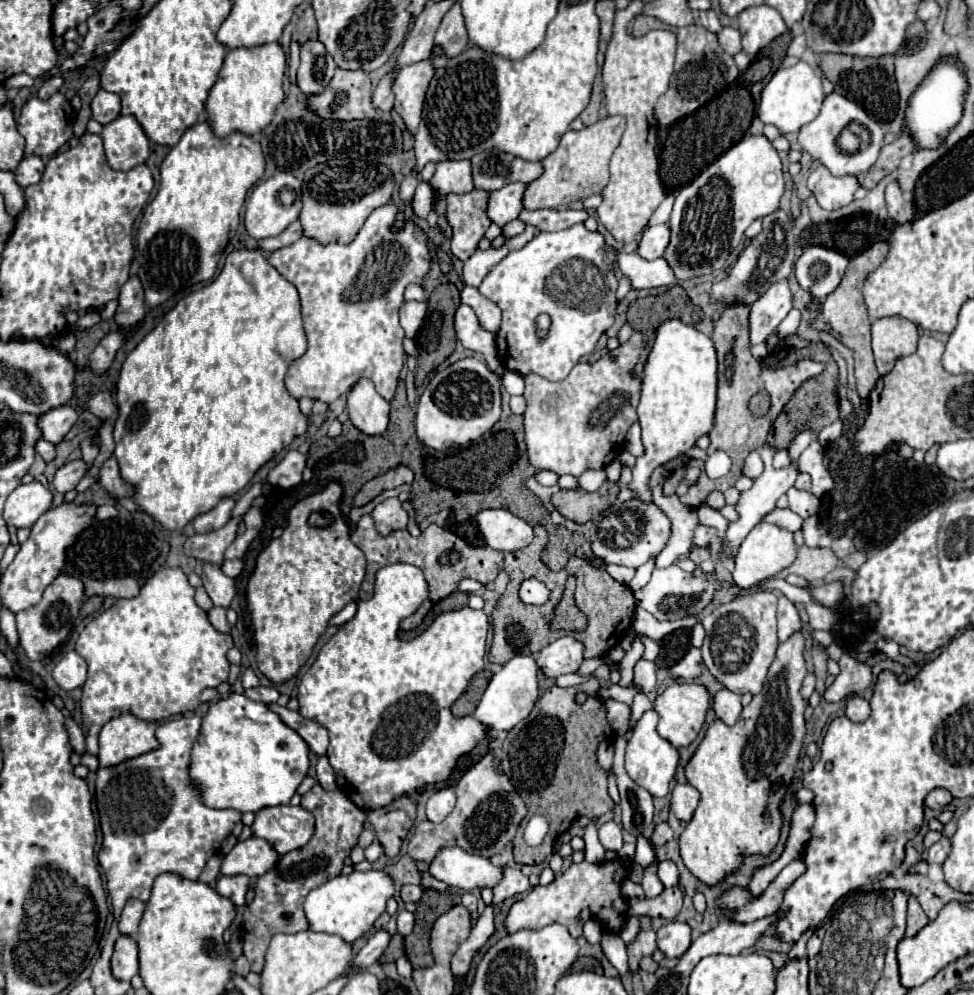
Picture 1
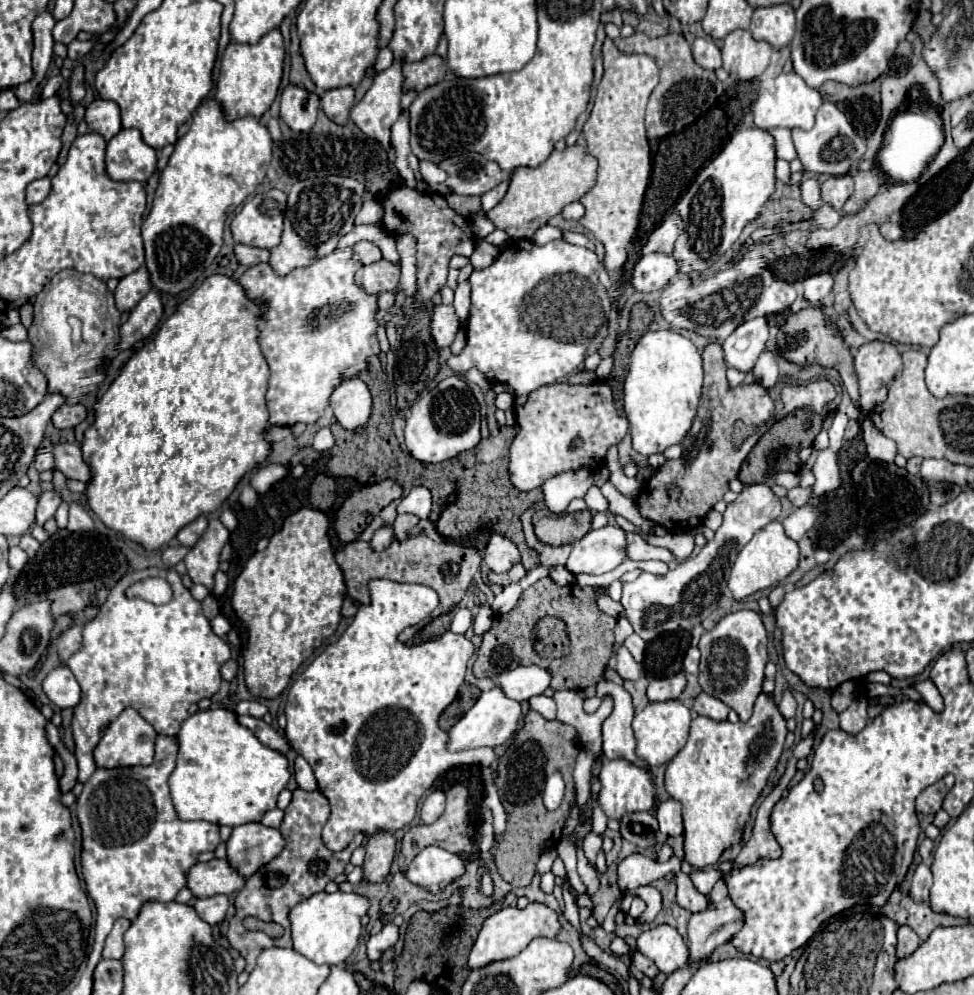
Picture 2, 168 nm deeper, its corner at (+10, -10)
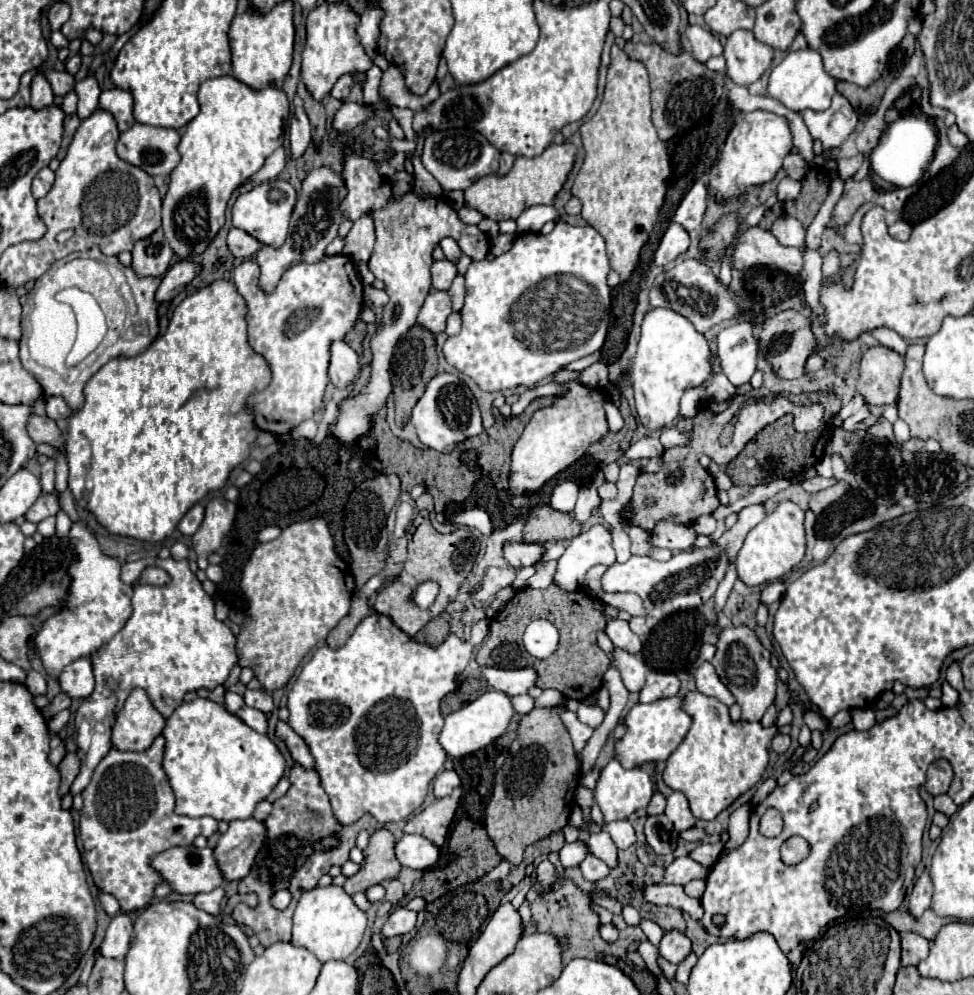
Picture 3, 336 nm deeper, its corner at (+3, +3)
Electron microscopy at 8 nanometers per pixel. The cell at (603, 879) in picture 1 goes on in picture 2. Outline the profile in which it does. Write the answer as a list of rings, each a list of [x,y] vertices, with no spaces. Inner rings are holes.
[[[529,903],[525,909],[517,909],[517,907],[507,907],[507,909],[501,909],[499,913],[491,915],[485,923],[483,923],[483,929],[473,945],[473,951],[469,955],[469,967],[471,969],[477,969],[477,967],[483,967],[485,963],[489,961],[497,961],[497,959],[507,959],[507,957],[513,957],[517,953],[521,953],[531,939],[535,937],[557,937],[557,933],[563,929],[561,921],[559,921],[559,913],[543,903]]]

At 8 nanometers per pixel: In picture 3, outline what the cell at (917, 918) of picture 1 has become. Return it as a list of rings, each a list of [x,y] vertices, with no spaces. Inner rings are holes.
[[[914,932],[902,934],[902,966],[918,966],[930,952],[930,942]]]

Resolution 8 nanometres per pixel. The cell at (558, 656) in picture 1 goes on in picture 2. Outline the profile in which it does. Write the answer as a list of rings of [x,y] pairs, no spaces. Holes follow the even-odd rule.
[[[539,665],[517,667],[497,677],[497,685],[505,691],[505,695],[517,701],[525,701],[533,695],[543,693],[549,687],[549,683],[551,683],[549,669],[539,667]]]

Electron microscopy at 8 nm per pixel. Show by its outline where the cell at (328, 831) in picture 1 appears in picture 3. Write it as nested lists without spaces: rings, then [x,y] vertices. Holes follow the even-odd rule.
[[[296,764],[290,770],[288,780],[290,780],[290,790],[272,804],[272,812],[264,820],[266,838],[262,848],[256,854],[252,870],[238,884],[240,894],[254,892],[258,896],[258,906],[250,908],[246,904],[238,904],[232,910],[232,918],[236,920],[236,924],[250,926],[260,938],[260,944],[264,948],[276,942],[290,942],[292,912],[296,908],[298,898],[304,892],[316,888],[320,876],[324,876],[332,866],[342,866],[348,860],[348,852],[356,846],[356,836],[360,830],[374,832],[374,826],[376,826],[376,820],[372,814],[364,814],[360,820],[348,826],[340,824],[332,816],[328,796],[320,786],[316,770],[308,770]],[[284,888],[292,894],[292,900],[286,910],[276,910],[270,904],[270,898],[274,892]]]

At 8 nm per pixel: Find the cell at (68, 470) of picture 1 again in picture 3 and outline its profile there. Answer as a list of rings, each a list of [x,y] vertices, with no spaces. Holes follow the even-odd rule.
[[[42,494],[42,496],[30,506],[30,510],[24,514],[24,518],[26,518],[28,522],[38,524],[40,520],[44,520],[44,518],[48,518],[48,516],[56,516],[58,510],[60,510],[60,506],[58,506],[56,496],[54,496],[54,494]]]

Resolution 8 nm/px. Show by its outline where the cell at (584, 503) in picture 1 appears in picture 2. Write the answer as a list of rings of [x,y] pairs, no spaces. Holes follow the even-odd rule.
[[[547,507],[537,509],[533,515],[533,527],[537,537],[549,545],[565,545],[581,539],[591,529],[593,513],[589,509],[577,513],[551,513]]]

